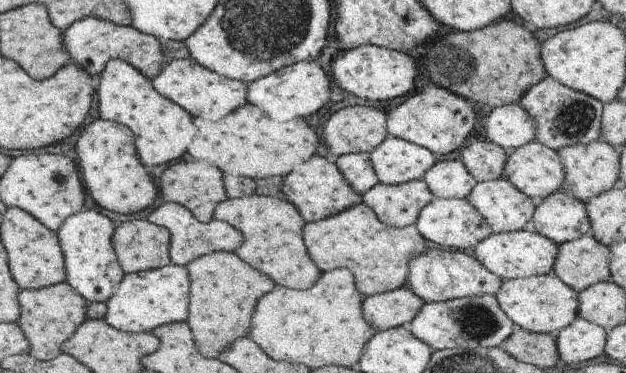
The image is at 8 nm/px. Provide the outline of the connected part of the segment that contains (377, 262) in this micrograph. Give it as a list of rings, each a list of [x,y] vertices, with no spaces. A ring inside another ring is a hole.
[[[364,203],[317,222],[305,222],[303,240],[311,260],[322,272],[336,268],[349,269],[353,273],[356,289],[364,297],[404,286],[409,277],[409,263],[428,250],[416,224],[403,228],[387,226]]]

